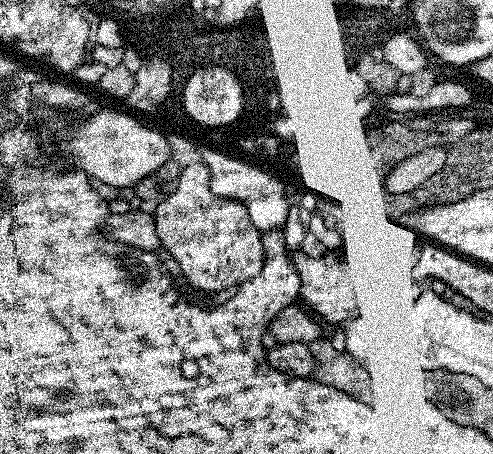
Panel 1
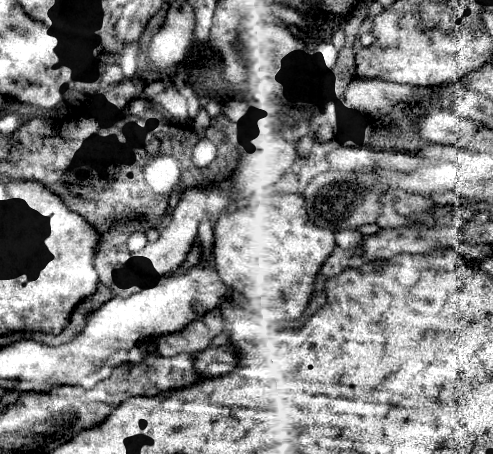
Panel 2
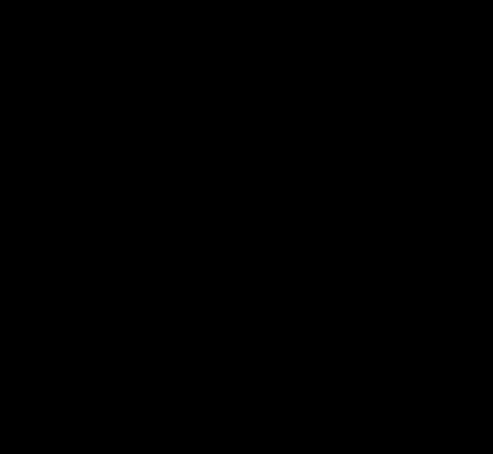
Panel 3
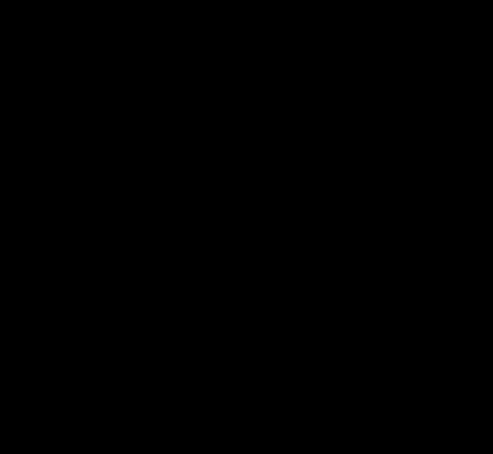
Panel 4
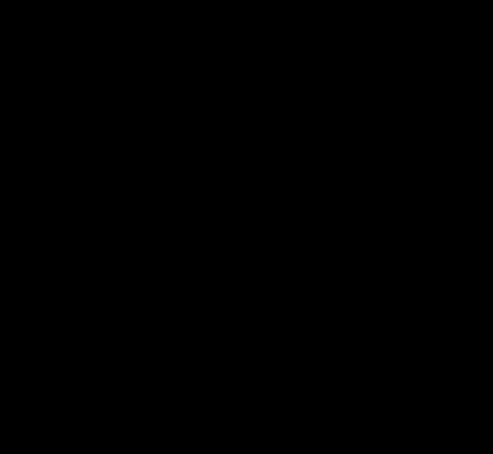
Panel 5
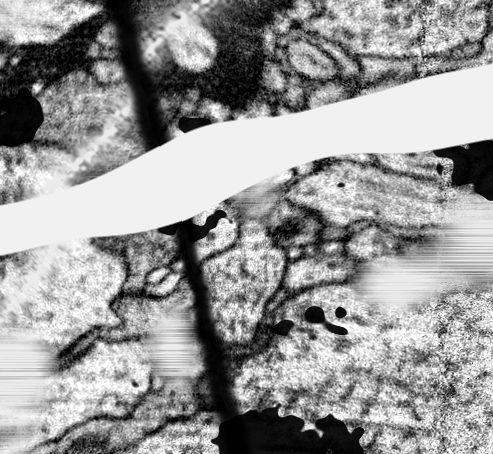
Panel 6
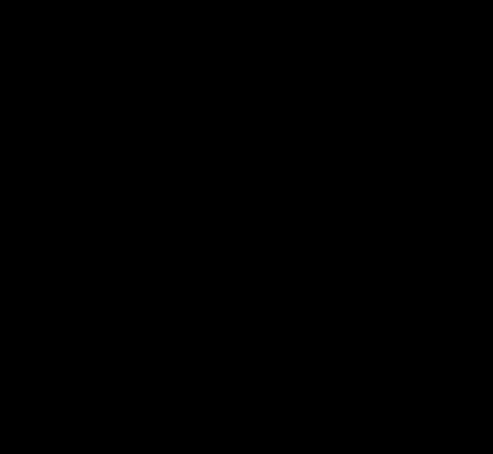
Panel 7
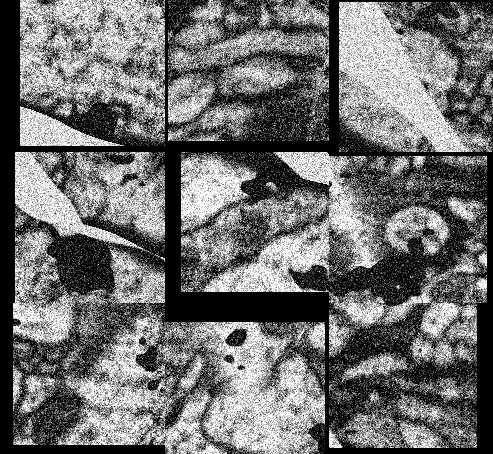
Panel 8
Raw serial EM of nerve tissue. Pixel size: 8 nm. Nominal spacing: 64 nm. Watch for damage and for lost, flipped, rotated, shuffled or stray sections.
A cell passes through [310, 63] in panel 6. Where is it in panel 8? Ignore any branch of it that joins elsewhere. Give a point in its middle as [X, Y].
[193, 35]

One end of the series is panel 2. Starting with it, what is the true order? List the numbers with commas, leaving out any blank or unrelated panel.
2, 6, 1, 8

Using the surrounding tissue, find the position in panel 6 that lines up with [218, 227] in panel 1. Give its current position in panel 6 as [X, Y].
[228, 279]

